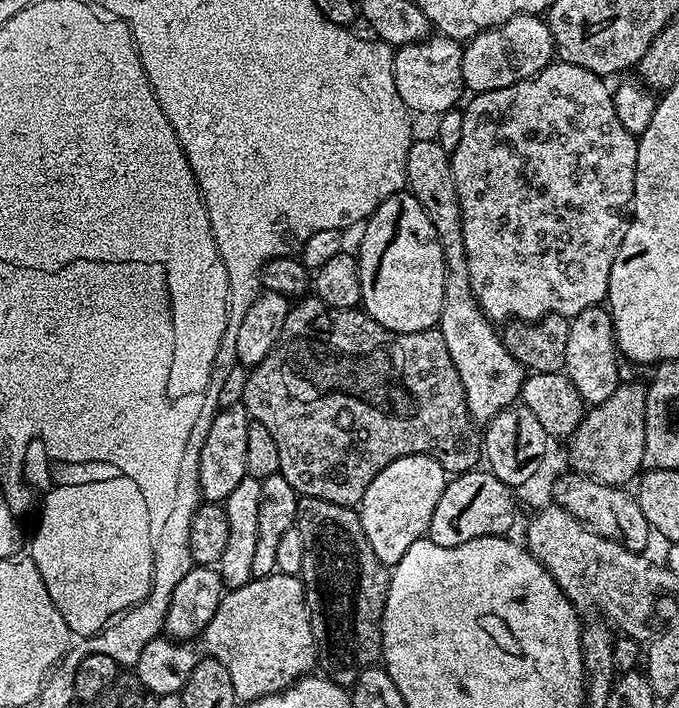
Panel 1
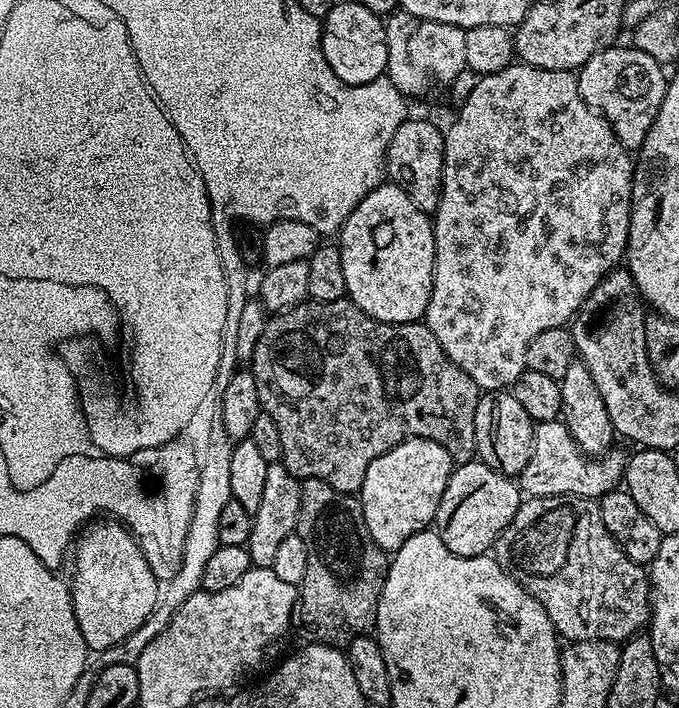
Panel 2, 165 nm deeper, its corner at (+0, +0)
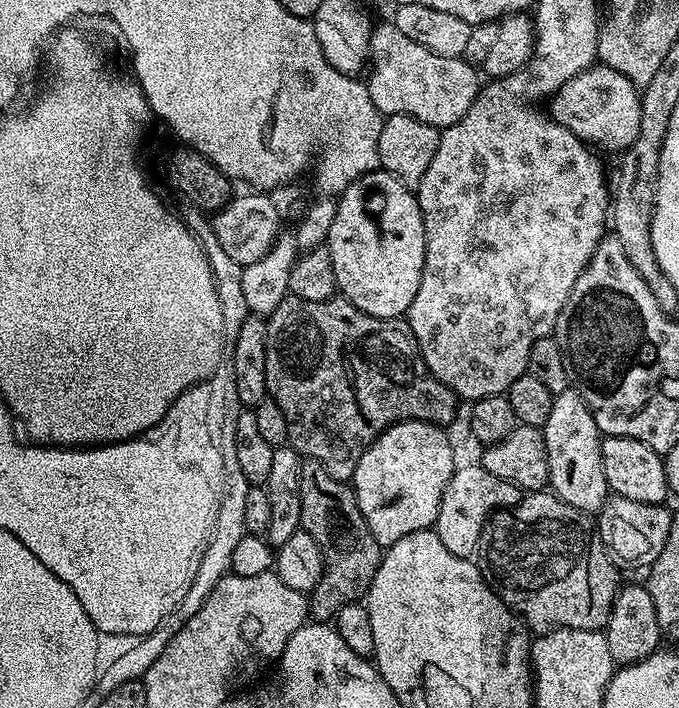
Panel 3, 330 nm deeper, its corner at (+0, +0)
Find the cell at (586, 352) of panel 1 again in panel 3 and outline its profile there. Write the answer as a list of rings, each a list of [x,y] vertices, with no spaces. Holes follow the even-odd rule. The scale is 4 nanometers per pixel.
[[[575,390],[553,396],[550,418],[543,426],[548,459],[548,483],[552,495],[576,508],[577,513],[599,513],[608,501],[610,489],[602,470],[602,434],[594,422],[594,414]]]

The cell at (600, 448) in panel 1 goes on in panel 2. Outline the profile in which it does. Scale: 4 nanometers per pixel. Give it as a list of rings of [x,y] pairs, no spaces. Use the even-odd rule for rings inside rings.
[[[563,419],[541,420],[535,425],[530,460],[518,475],[520,491],[525,497],[586,496],[599,498],[615,492],[624,479],[625,453],[608,450],[595,457],[585,455],[574,442]]]

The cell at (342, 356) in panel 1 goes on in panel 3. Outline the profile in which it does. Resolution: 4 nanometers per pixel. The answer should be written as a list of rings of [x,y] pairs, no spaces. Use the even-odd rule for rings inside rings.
[[[289,295],[288,299],[283,300],[274,310],[271,316],[267,317],[268,333],[266,334],[266,386],[268,396],[282,414],[286,414],[286,426],[288,427],[288,444],[295,452],[300,453],[301,457],[322,462],[322,466],[330,474],[330,478],[335,480],[351,481],[354,470],[358,466],[358,458],[379,438],[386,429],[395,424],[400,424],[404,420],[424,420],[427,424],[438,424],[448,426],[448,423],[456,416],[456,404],[458,398],[441,384],[438,378],[426,366],[426,362],[420,353],[418,342],[414,338],[411,328],[403,319],[383,320],[377,316],[366,314],[358,310],[348,300],[343,298],[333,298],[322,302],[306,302],[294,295]]]

